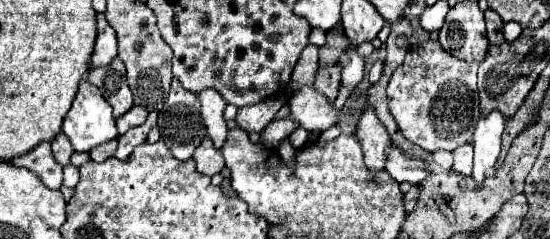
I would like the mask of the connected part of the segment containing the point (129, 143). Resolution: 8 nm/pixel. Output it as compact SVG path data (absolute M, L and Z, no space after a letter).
M149 112L149 116L143 122L143 126L135 126L135 128L127 130L123 136L119 136L119 146L117 146L115 158L127 160L129 154L133 152L133 148L139 146L139 144L143 144L147 140L147 134L149 134L149 130L153 126L157 126L157 112Z

